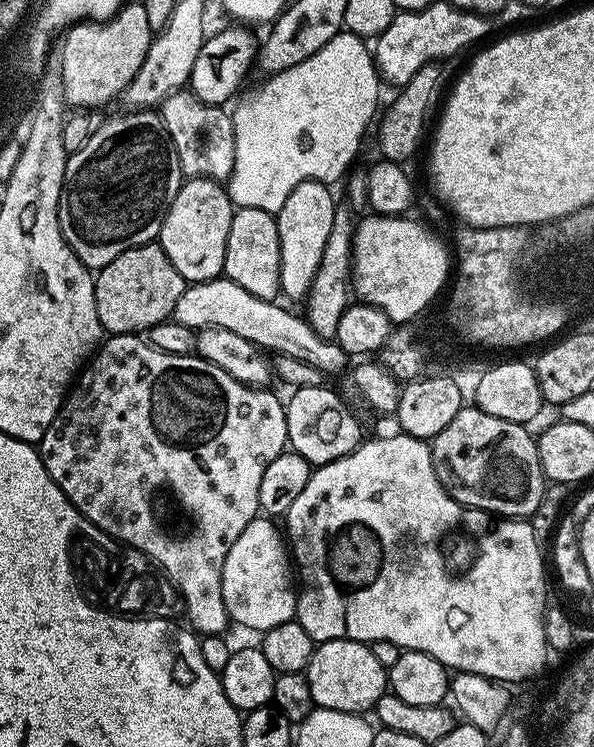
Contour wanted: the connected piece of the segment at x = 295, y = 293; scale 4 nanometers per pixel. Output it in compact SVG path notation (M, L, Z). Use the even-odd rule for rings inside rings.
M317 180L300 182L290 198L286 198L282 210L275 213L280 243L280 291L292 300L303 301L314 282L314 274L318 274L318 262L322 262L338 207L332 191L329 185Z

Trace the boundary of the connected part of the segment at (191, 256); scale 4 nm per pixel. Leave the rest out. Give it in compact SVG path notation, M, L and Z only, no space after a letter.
M188 178L181 183L178 194L174 194L174 202L170 202L162 222L158 243L166 258L174 262L174 270L178 270L188 284L215 280L223 273L233 211L228 189L218 180Z

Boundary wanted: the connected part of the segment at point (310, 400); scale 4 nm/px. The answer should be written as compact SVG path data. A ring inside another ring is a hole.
M306 386L305 388L297 388L291 393L292 397L287 397L286 407L284 413L286 414L286 426L288 427L288 443L291 451L298 453L302 458L306 458L306 462L313 466L319 466L321 464L329 464L334 462L338 458L346 458L346 454L350 454L356 449L356 447L362 442L362 435L360 436L360 424L356 421L356 416L350 409L344 405L344 400L336 392L331 392L328 386Z

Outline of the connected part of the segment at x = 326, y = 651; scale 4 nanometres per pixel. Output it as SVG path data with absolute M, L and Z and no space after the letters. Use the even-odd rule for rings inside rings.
M326 640L312 649L306 669L310 694L317 708L364 714L375 709L378 698L389 691L388 669L374 658L371 647L361 640Z

